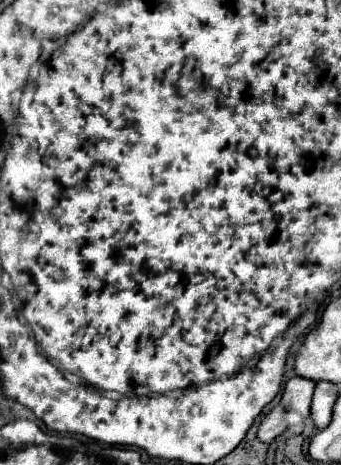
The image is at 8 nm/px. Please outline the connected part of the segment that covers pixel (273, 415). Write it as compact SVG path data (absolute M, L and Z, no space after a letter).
M275 405L261 421L259 429L257 429L257 437L259 441L263 443L273 443L273 439L277 435L281 435L283 431L287 429L285 425L285 419L283 419L283 407L281 405Z

